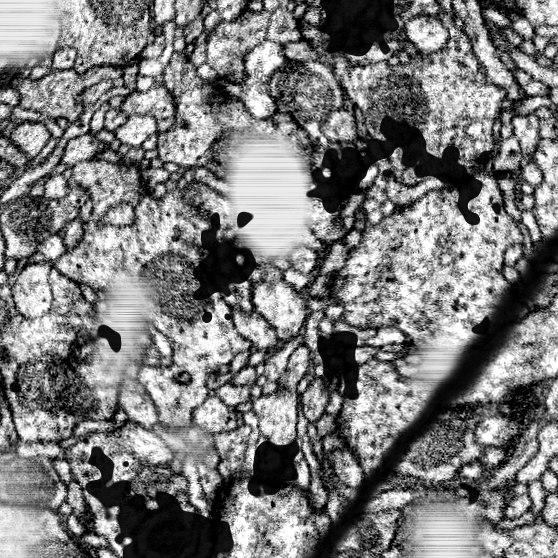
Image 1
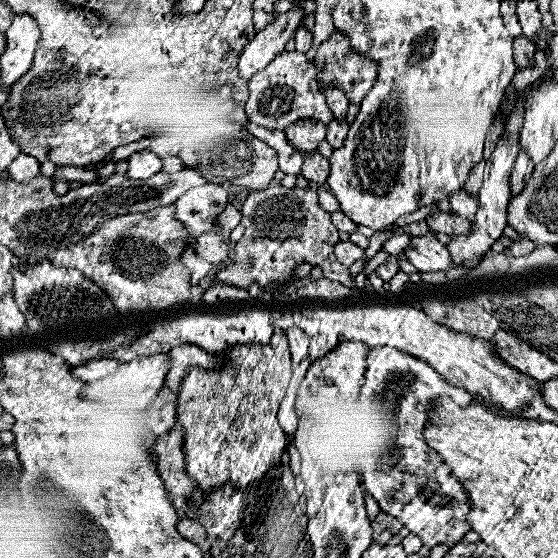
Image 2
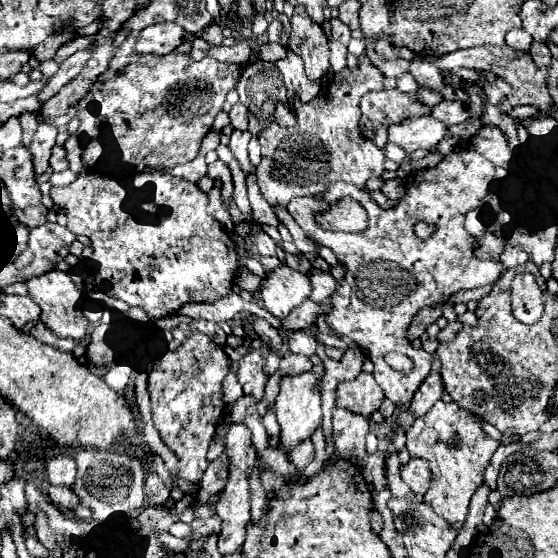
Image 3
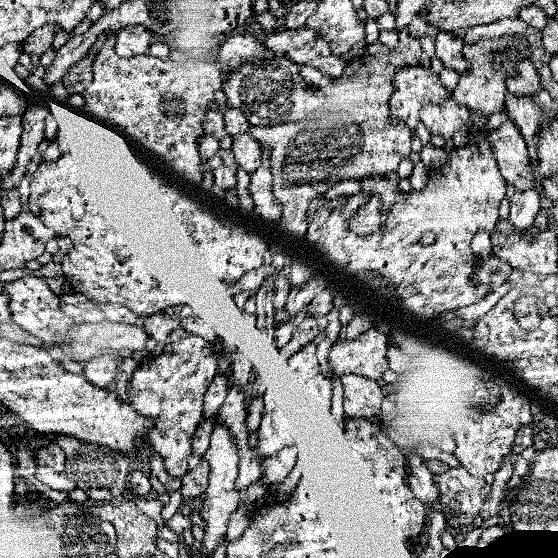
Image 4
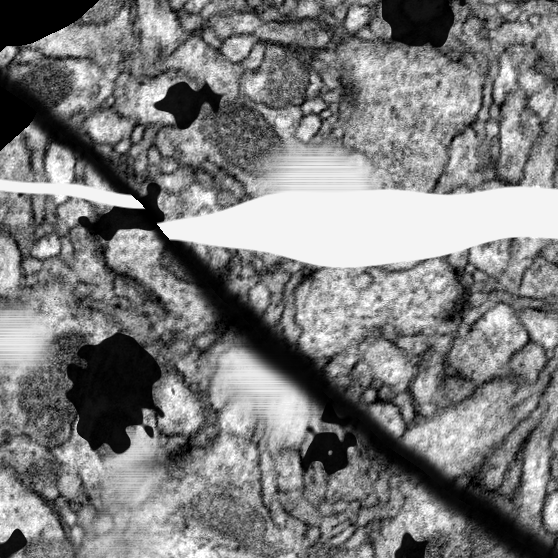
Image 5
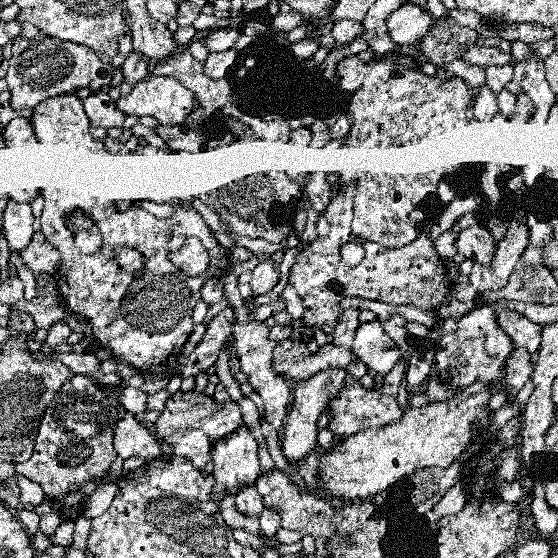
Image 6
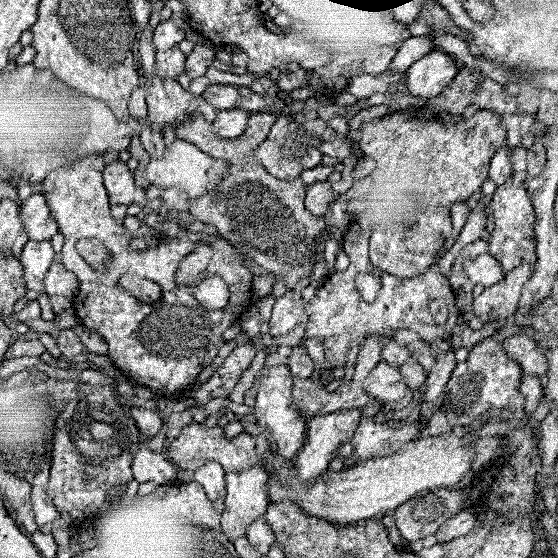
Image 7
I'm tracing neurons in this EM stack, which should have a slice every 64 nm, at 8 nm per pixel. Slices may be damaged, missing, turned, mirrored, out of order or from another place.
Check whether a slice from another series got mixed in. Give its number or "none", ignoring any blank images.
2

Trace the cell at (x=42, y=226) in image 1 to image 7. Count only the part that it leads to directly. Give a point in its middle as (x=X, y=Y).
(x=59, y=282)

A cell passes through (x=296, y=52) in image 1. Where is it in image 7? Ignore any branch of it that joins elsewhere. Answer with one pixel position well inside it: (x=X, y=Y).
(x=219, y=96)

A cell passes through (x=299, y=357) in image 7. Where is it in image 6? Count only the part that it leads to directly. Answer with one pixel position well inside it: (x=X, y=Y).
(x=279, y=333)

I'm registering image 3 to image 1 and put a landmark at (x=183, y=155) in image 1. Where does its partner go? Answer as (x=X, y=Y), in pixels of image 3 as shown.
(x=355, y=171)

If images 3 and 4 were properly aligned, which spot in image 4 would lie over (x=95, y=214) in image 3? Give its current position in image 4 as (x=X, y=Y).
(x=77, y=211)

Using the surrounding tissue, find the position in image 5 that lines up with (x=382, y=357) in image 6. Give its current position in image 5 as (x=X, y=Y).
(x=388, y=367)

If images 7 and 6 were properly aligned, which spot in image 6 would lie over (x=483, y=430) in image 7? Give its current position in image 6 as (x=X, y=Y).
(x=471, y=403)

